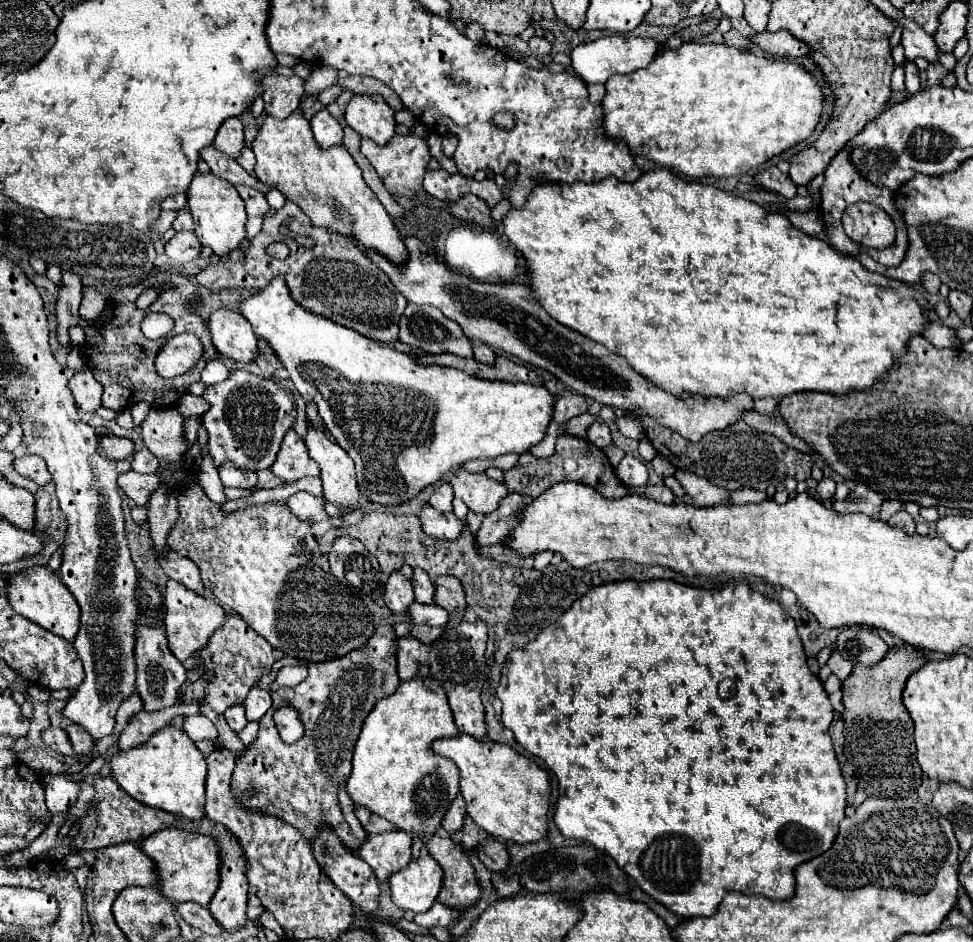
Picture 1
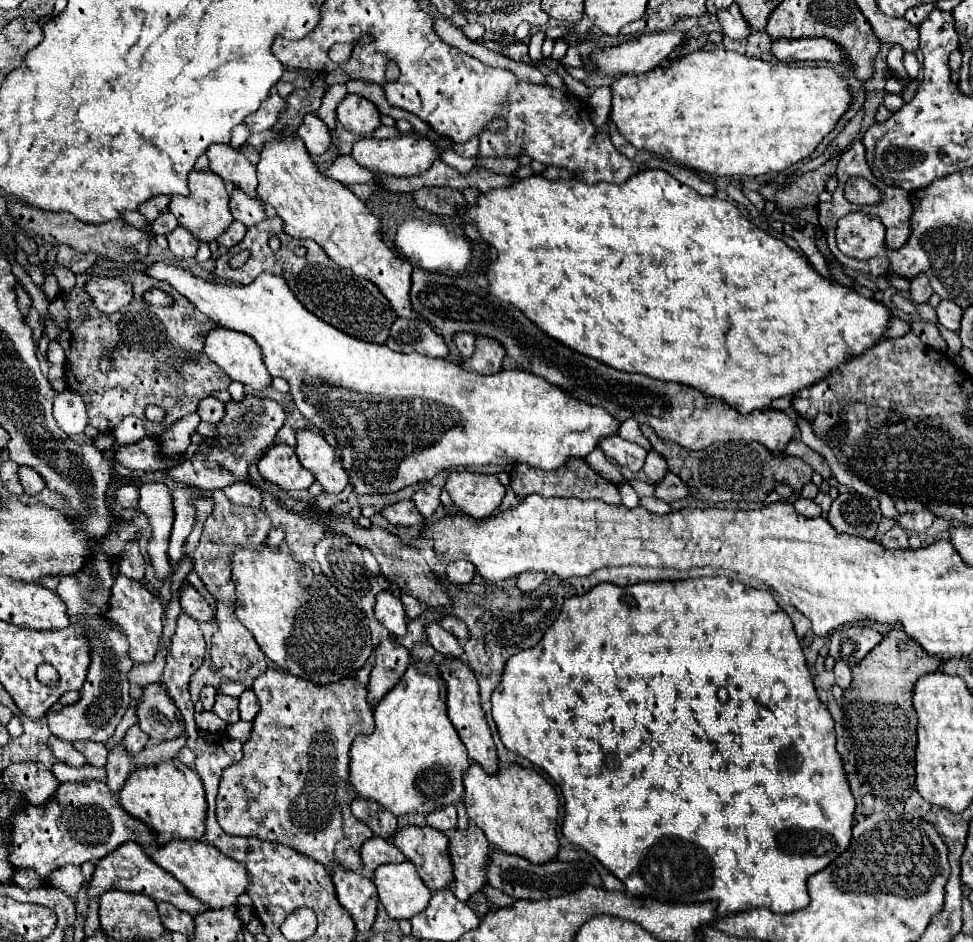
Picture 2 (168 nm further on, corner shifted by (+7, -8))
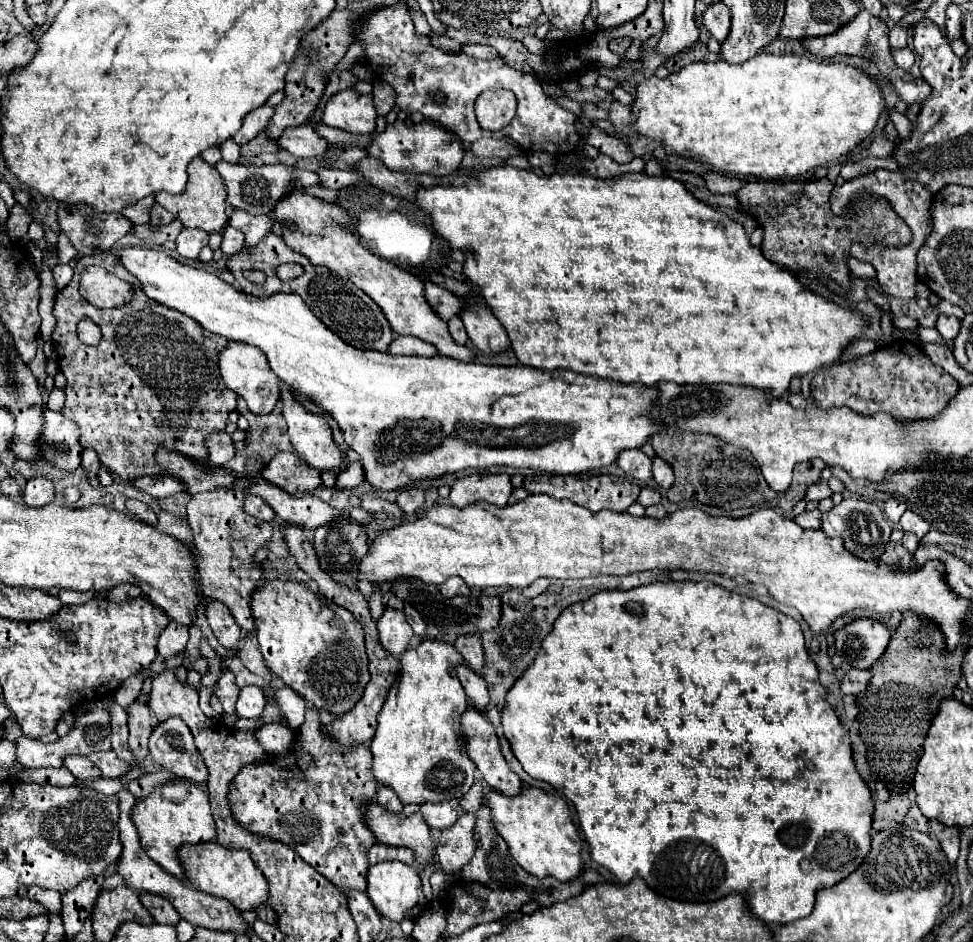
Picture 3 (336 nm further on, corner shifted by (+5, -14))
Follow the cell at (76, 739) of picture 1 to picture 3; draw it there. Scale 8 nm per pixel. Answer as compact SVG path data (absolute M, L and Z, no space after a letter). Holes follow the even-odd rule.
M100 751L100 753L90 753L88 755L88 759L102 771L102 777L120 777L120 775L124 775L130 767L124 763L124 761L120 761L118 757L116 757L116 753L114 751Z

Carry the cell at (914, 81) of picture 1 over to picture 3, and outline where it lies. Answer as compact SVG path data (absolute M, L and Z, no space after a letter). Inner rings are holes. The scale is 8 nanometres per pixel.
M896 25L896 27L890 31L890 47L892 47L892 49L906 47L906 41L908 41L906 29L904 29L902 25Z

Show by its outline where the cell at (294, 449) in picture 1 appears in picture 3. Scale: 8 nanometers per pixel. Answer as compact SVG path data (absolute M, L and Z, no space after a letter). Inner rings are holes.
M276 453L260 473L262 479L278 485L290 495L312 493L322 485L320 471L308 467L296 453Z

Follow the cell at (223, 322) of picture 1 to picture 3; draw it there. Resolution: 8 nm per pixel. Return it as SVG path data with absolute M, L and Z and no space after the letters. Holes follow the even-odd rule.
M228 341L228 345L218 355L218 367L226 387L230 387L236 395L246 399L248 409L252 413L270 413L276 407L280 399L280 379L278 375L274 375L274 371L266 361L266 355L258 347L248 343Z

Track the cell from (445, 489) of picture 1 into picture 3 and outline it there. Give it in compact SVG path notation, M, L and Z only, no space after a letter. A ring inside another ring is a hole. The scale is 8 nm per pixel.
M412 487L412 489L402 491L402 493L398 495L396 503L398 503L398 507L402 507L402 511L404 511L404 513L408 513L408 515L416 515L416 513L422 509L424 499L426 499L424 491L422 491L422 489Z

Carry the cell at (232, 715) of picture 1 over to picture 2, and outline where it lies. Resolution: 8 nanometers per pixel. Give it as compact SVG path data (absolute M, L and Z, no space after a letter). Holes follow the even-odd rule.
M218 693L216 703L214 703L214 713L220 719L224 719L228 725L238 723L240 721L240 717L238 717L238 699L236 697L230 697L230 695Z

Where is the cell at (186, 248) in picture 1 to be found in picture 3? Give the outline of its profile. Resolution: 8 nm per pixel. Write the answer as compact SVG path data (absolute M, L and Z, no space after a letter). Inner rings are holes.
M182 229L176 239L176 251L186 259L198 259L200 249L208 245L208 233L202 229Z

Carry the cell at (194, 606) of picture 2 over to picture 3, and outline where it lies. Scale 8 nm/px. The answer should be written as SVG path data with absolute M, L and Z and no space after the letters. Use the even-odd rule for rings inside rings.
M208 601L204 615L206 615L216 639L226 649L236 649L238 647L238 639L240 639L240 631L236 627L234 619L230 617L230 611L226 611L226 607L222 607L222 603Z

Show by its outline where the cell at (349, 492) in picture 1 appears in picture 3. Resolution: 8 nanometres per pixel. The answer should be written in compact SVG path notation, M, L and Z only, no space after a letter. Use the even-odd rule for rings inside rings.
M282 383L282 401L284 401L284 419L288 423L288 437L292 447L296 449L296 453L314 469L318 471L332 471L332 473L340 473L340 465L342 465L342 451L338 449L338 445L332 439L332 431L328 427L328 423L322 419L322 415L318 413L310 413L306 411L300 403L296 403L292 399L294 389L286 387Z

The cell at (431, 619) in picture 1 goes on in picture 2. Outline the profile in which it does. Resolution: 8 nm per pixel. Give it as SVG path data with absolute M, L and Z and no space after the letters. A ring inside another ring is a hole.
M430 623L428 627L426 627L426 633L428 633L428 643L440 653L440 655L444 655L444 657L452 657L452 659L464 659L462 655L464 655L464 649L460 647L460 643L458 643L458 639L452 635L452 633L448 633L446 629L442 629L438 623Z

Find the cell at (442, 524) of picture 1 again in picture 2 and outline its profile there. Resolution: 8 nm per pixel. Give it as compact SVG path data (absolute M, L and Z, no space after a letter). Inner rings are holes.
M410 499L398 501L394 505L386 505L380 513L394 525L420 525L424 521L424 517L416 511L416 507Z

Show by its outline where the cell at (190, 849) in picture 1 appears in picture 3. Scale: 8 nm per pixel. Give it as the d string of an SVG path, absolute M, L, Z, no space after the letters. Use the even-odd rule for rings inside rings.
M216 841L200 845L182 845L178 849L178 859L182 863L188 883L208 895L230 901L238 911L250 911L256 905L262 905L268 899L268 881L262 871L254 865L250 855L242 849L226 849Z

